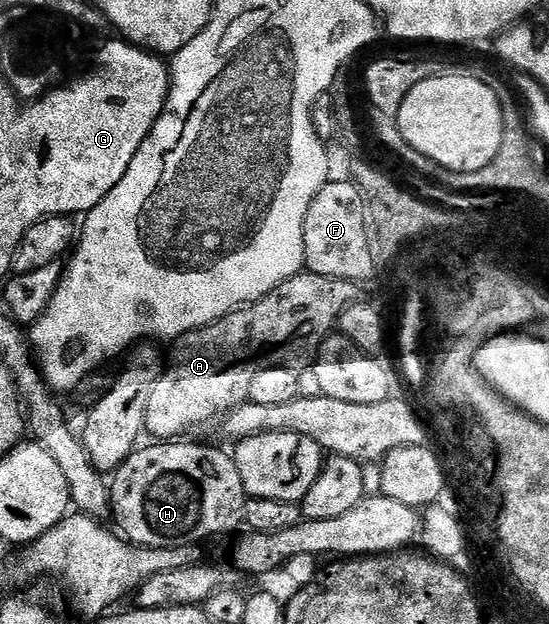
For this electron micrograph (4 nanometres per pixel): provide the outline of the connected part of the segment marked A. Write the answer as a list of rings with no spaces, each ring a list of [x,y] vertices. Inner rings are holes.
[[[300,272],[295,274],[289,280],[285,280],[273,292],[269,292],[263,298],[258,298],[246,306],[241,306],[237,310],[231,311],[223,318],[219,318],[216,322],[211,322],[208,326],[202,326],[200,330],[191,330],[188,334],[183,335],[178,339],[175,350],[175,355],[170,355],[169,365],[160,373],[158,380],[153,384],[153,392],[149,400],[149,408],[147,409],[147,428],[146,433],[152,434],[152,439],[155,440],[179,440],[187,434],[190,430],[195,430],[198,426],[203,426],[206,422],[211,422],[222,419],[224,416],[231,413],[244,402],[249,399],[249,387],[253,384],[254,378],[257,377],[257,372],[261,372],[265,368],[273,368],[274,366],[289,366],[292,368],[302,367],[304,364],[310,363],[315,357],[315,353],[321,348],[321,344],[329,335],[336,329],[341,312],[346,306],[353,302],[360,301],[361,294],[359,294],[360,287],[349,280],[337,280],[336,278],[326,278],[320,274],[312,274],[310,272]]]

